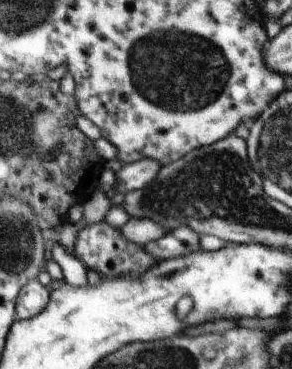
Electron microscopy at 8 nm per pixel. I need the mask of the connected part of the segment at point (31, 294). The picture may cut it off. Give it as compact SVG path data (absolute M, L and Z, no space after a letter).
M31 279L23 286L16 300L17 320L30 319L43 312L50 299L50 290L42 286L39 279Z

